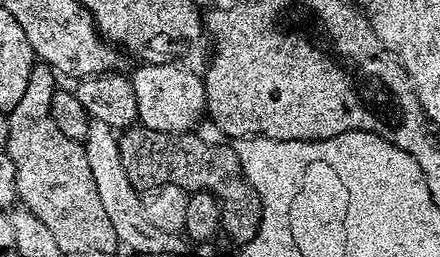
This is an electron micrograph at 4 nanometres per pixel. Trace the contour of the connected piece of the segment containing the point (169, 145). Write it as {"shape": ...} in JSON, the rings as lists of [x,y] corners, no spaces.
{"shape":[[[143,125],[129,127],[119,136],[119,140],[122,167],[126,169],[126,175],[130,177],[130,181],[135,185],[137,191],[151,193],[154,188],[165,187],[166,185],[181,187],[189,193],[193,191],[210,191],[220,200],[223,214],[227,216],[222,223],[223,234],[228,234],[232,239],[240,239],[239,241],[254,238],[256,230],[260,228],[264,209],[260,205],[258,193],[252,189],[247,179],[244,178],[243,167],[239,163],[235,146],[215,147],[214,144],[199,139],[196,133],[159,131]]]}

